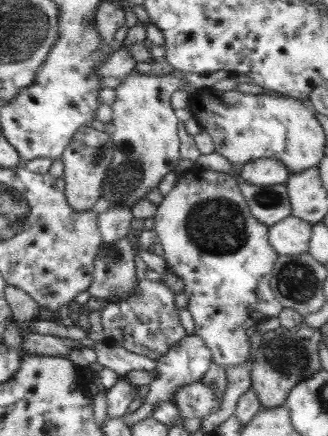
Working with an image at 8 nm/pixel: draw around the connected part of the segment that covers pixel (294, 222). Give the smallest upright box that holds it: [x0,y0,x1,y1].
[268,215,312,255]

